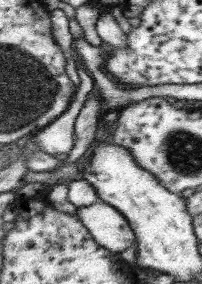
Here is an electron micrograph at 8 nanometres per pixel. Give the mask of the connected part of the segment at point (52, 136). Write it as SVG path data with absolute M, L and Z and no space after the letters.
M69 18L69 32L73 36L74 51L77 54L78 73L81 77L81 84L78 87L78 92L75 94L75 99L70 104L70 108L66 110L55 122L49 126L39 130L31 137L35 139L42 148L43 152L57 155L69 154L76 145L76 122L80 112L83 110L90 94L97 89L97 80L91 76L89 70L85 67L84 62L78 54L75 46L75 41L84 36L83 28L74 18Z

